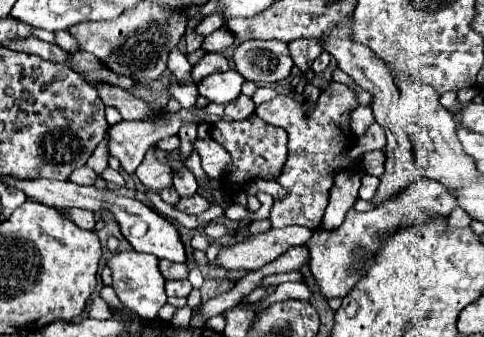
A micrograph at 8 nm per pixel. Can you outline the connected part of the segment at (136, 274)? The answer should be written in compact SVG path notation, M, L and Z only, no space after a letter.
M120 251L116 253L110 261L108 267L112 269L114 277L114 291L118 299L122 301L126 311L138 313L142 319L156 319L158 311L166 305L166 289L164 289L164 277L158 271L158 259L148 253L138 253L138 251Z

